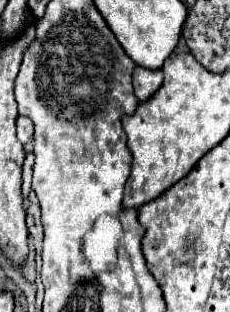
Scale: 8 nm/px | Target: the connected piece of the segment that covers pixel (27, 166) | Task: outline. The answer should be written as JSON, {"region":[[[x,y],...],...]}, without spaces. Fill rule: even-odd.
{"region":[[[27,154],[25,164],[23,164],[23,200],[29,200],[31,192],[31,176],[33,176],[33,154]]]}

